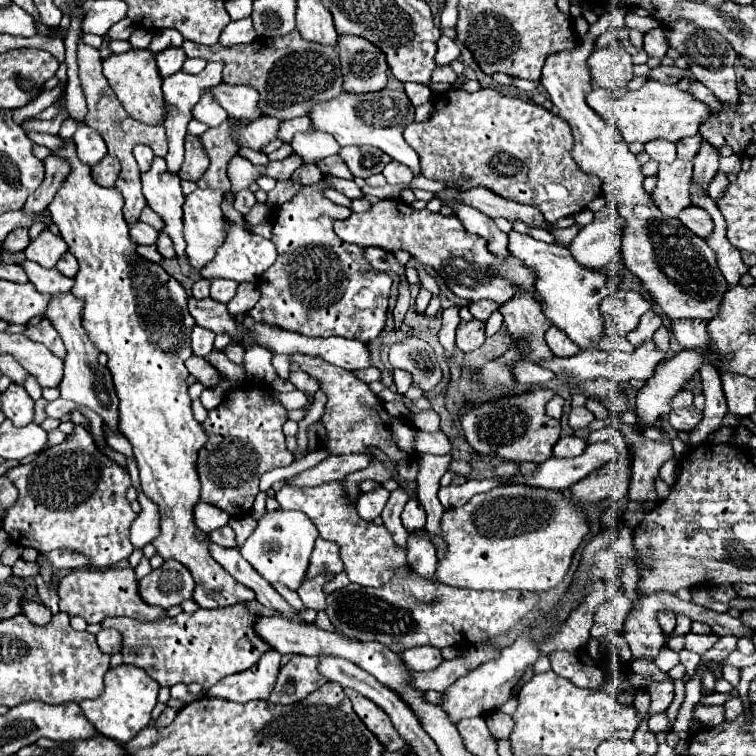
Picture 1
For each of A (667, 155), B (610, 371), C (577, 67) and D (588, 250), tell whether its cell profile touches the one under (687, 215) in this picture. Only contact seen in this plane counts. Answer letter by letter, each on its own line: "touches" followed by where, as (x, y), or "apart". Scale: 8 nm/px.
A: apart
B: apart
C: touches (690, 229)
D: apart

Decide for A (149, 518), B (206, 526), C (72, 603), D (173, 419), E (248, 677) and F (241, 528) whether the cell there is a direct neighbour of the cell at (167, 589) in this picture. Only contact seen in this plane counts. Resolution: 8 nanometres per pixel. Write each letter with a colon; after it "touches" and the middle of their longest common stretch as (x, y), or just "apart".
A: apart
B: apart
C: touches (144, 601)
D: touches (188, 572)
E: apart
F: apart

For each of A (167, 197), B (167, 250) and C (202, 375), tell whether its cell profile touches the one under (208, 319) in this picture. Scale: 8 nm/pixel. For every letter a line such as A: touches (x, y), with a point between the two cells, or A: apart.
A: apart
B: apart
C: apart

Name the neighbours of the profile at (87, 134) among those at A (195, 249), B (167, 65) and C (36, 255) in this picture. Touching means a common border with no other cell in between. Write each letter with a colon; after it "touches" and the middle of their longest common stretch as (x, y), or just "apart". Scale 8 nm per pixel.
A: apart
B: apart
C: apart

